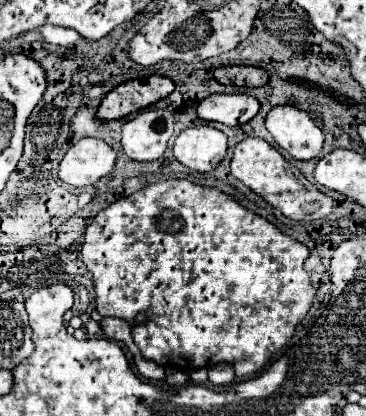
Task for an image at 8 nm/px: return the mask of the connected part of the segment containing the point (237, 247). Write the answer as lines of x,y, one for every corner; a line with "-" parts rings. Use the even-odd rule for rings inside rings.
164,180
158,184
150,184
142,188
140,192
134,192
114,204
110,204
106,210
100,210
96,218
90,222
84,244
82,244
82,260
86,268
92,272
94,288
96,288
96,312
102,318
114,316
124,318
132,326
132,338
136,346
142,350
144,358
150,358
170,370
180,372
192,372
198,368
210,368
220,362
228,362
234,366
236,376
254,376
258,374
272,358
274,352
278,352
294,334
296,326
302,322
302,318
308,314
312,300
314,300
314,288
310,284
310,276
304,270
304,260
308,258
308,248
294,238
282,234
274,224
268,220
252,214
244,206
240,206
234,198
218,192
216,188
204,188
198,184
192,184
188,180
-
138,312
146,314
148,320
144,324
136,322

